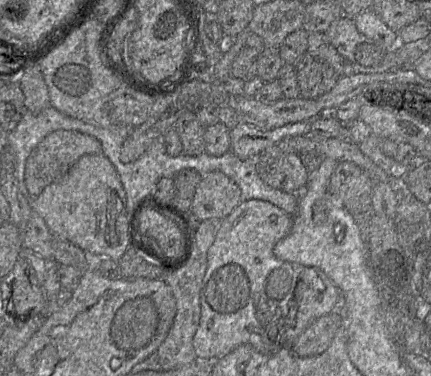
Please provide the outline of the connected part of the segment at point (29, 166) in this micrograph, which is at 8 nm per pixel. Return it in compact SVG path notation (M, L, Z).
M71 130L48 134L30 153L25 164L25 185L32 198L37 198L49 184L61 179L84 155L102 154L102 145L95 137Z

